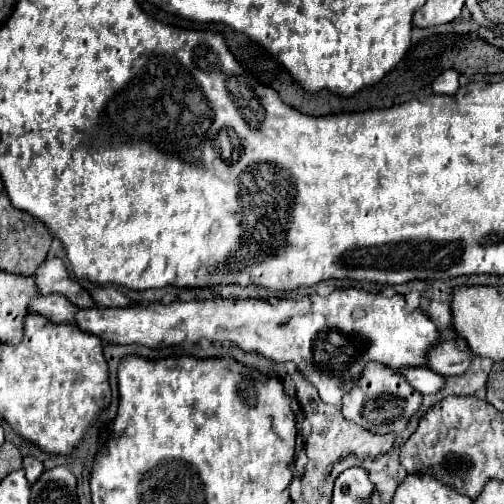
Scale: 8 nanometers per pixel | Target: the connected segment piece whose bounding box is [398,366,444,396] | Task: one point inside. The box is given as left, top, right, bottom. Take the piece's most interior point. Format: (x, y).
(422, 379)

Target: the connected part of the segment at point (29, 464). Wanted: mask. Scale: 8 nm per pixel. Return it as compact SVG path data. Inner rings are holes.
M26 456L24 458L24 470L26 470L26 478L30 484L34 484L38 480L38 476L44 472L44 466L40 460L36 460L34 456Z

